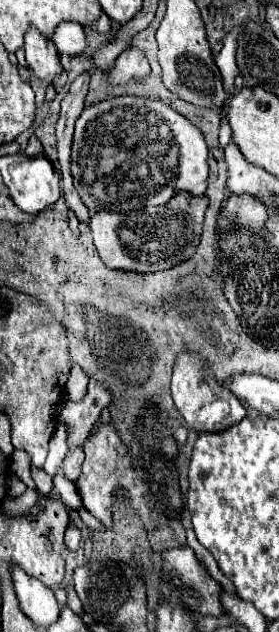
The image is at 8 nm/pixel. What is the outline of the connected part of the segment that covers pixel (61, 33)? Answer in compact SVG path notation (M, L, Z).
M65 21L59 23L53 31L53 43L57 45L59 51L67 53L67 55L75 55L75 53L83 53L85 51L85 35L83 35L83 27L75 21Z

